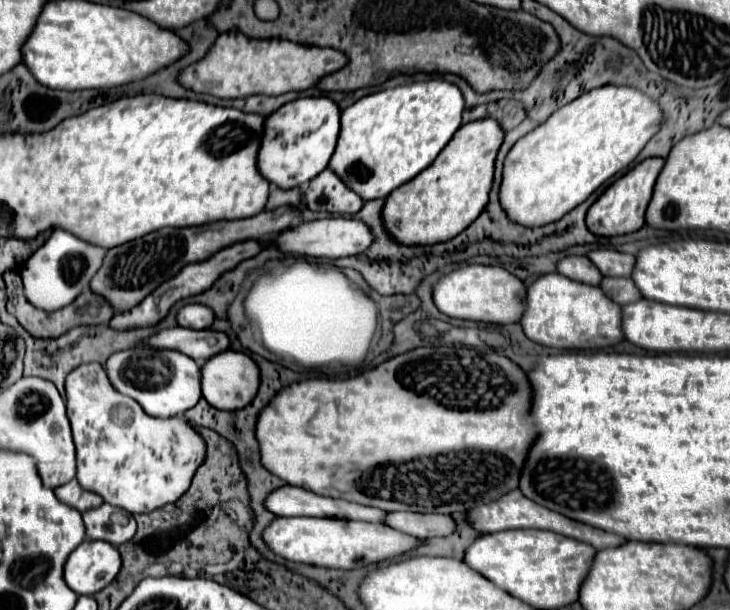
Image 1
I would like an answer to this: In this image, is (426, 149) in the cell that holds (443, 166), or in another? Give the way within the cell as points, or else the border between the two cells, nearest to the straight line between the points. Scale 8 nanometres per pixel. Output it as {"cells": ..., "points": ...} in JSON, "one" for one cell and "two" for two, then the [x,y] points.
{"cells":"two","points":[[415,177],[433,164],[435,158],[438,158],[438,155],[450,145],[451,138],[454,138]]}

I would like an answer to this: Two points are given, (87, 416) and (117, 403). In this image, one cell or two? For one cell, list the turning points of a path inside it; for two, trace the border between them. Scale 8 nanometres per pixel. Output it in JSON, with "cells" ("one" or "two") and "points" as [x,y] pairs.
{"cells":"one","points":[[102,405]]}

